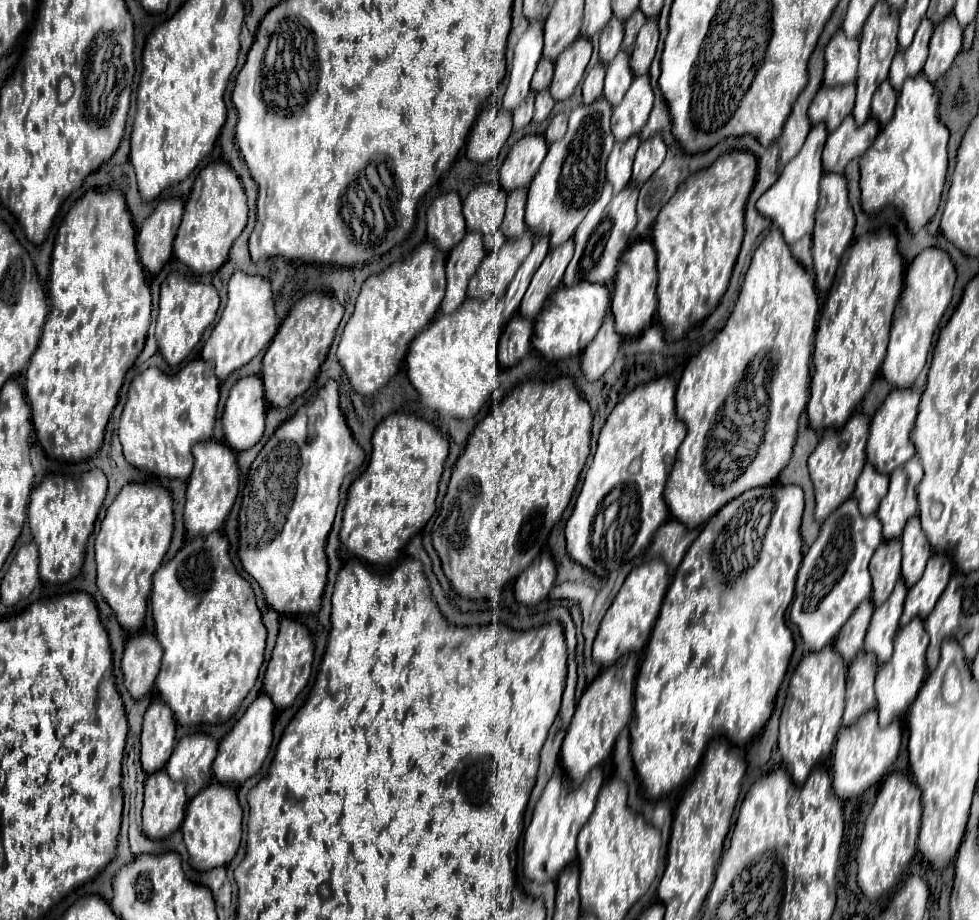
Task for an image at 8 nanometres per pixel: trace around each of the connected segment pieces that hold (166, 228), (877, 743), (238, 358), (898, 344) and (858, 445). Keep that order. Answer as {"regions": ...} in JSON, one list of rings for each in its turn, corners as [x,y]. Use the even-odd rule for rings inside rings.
{"regions":[[[[168,198],[160,202],[154,212],[144,220],[136,238],[136,250],[146,272],[156,274],[170,258],[182,212],[184,202],[180,198]]],[[[868,710],[860,722],[854,722],[852,726],[844,726],[838,734],[836,746],[834,746],[834,758],[832,758],[832,788],[838,794],[838,798],[848,800],[854,796],[860,796],[870,786],[878,784],[886,770],[894,764],[898,758],[902,744],[902,728],[900,720],[892,720],[886,728],[878,726],[878,714],[876,710]]],[[[234,272],[228,282],[228,304],[212,328],[210,338],[202,348],[202,356],[214,362],[216,376],[220,380],[228,378],[236,368],[248,364],[258,352],[268,348],[270,340],[278,330],[280,320],[274,312],[274,298],[272,298],[272,284],[264,276],[248,276],[244,272]]],[[[940,248],[922,250],[908,266],[906,280],[904,280],[906,286],[904,286],[902,298],[898,302],[898,308],[894,312],[888,352],[886,352],[886,358],[882,364],[882,374],[892,386],[910,388],[914,384],[914,380],[918,378],[920,370],[924,368],[928,350],[932,346],[934,330],[938,328],[942,314],[946,312],[946,308],[950,304],[954,282],[956,282],[954,262]]],[[[856,412],[850,420],[848,426],[844,426],[840,432],[826,432],[816,450],[808,458],[808,472],[810,480],[814,484],[814,494],[816,494],[816,520],[824,522],[844,500],[848,500],[854,492],[856,480],[862,472],[862,466],[866,462],[866,442],[868,442],[868,430],[870,430],[870,418],[864,416],[862,412]]]]}

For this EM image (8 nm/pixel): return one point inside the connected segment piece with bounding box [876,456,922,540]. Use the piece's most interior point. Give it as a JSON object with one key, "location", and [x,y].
{"location":[901,502]}

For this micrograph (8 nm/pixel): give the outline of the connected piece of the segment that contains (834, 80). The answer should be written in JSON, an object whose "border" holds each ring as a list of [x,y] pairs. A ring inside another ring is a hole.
{"border":[[[838,30],[828,42],[824,58],[824,86],[844,86],[854,82],[858,66],[858,38],[848,38]]]}

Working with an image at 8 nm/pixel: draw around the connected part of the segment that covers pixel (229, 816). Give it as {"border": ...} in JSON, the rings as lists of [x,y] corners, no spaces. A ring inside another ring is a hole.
{"border":[[[214,782],[212,786],[200,790],[200,794],[196,794],[192,802],[188,802],[182,832],[192,868],[212,870],[218,866],[226,866],[234,858],[242,836],[242,808],[236,798],[236,788]]]}

